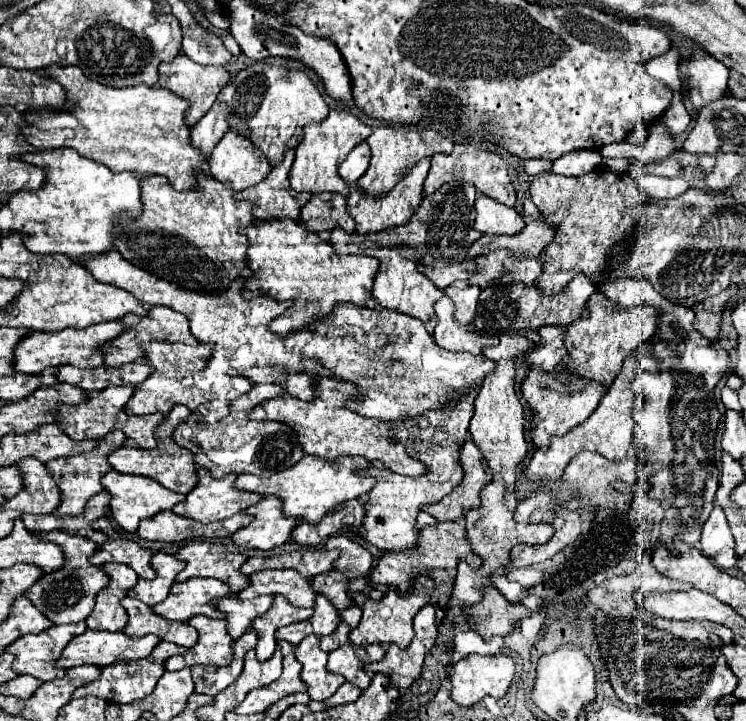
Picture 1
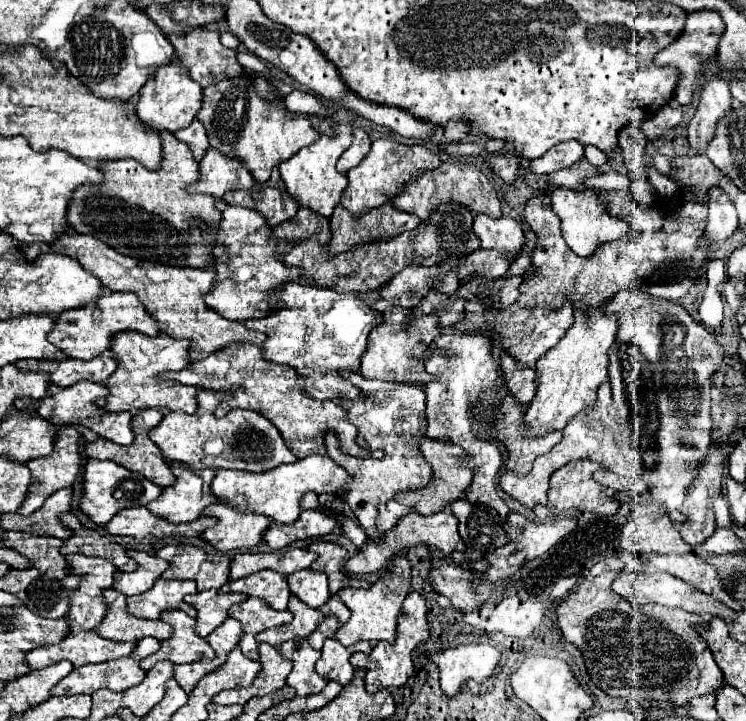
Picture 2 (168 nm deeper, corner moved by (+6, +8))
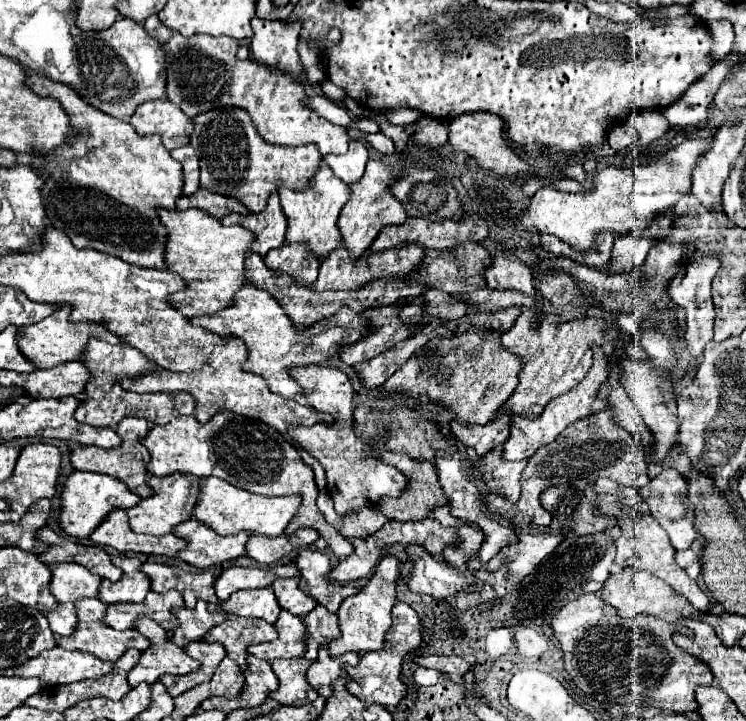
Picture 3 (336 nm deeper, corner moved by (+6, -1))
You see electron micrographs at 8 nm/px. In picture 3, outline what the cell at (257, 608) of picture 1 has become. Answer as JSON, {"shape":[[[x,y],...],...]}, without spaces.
{"shape":[[[198,601],[194,609],[172,609],[172,615],[178,619],[178,627],[172,633],[172,641],[176,641],[176,645],[184,647],[192,641],[200,641],[202,635],[206,635],[212,627],[220,625],[222,621],[226,621],[226,613],[210,613],[206,609],[204,601]]]}

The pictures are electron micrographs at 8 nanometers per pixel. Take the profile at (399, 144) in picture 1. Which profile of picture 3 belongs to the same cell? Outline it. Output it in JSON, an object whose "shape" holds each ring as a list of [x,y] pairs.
{"shape":[[[368,161],[364,177],[350,185],[352,195],[350,195],[350,201],[340,211],[338,229],[342,233],[342,241],[352,257],[352,261],[360,259],[366,253],[366,249],[378,237],[380,229],[384,229],[388,225],[404,225],[406,209],[398,199],[394,199],[388,193],[388,185],[392,181],[396,181],[396,177],[390,173],[390,169],[382,161]]]}

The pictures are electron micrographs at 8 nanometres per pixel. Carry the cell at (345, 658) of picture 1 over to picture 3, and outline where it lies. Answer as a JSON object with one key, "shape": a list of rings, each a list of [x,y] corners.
{"shape":[[[324,647],[318,649],[318,659],[308,667],[306,673],[306,681],[322,695],[322,697],[330,697],[332,695],[332,687],[330,683],[334,679],[338,679],[342,675],[342,665],[344,661],[352,661],[354,655],[346,655],[340,659],[332,659],[328,657],[328,651]]]}

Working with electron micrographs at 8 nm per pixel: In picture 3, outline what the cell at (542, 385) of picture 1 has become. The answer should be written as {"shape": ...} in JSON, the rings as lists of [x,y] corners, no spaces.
{"shape":[[[471,447],[467,448],[466,455],[468,465],[472,465],[472,471],[486,483],[490,493],[502,495],[512,503],[518,501],[520,473],[526,461],[504,461],[502,447],[496,447],[490,453],[486,453],[484,459],[478,459],[475,450]]]}

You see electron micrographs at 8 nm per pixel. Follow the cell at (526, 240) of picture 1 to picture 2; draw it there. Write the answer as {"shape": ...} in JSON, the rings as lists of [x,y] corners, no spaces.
{"shape":[[[478,248],[476,252],[468,254],[462,260],[462,264],[456,268],[458,280],[464,280],[470,274],[484,274],[486,278],[500,278],[500,276],[506,276],[512,262],[514,262],[514,256]]]}

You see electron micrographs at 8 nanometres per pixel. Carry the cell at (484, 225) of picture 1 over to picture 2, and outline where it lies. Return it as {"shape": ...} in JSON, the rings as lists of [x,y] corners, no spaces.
{"shape":[[[478,214],[474,218],[474,234],[480,238],[482,248],[496,248],[514,256],[524,246],[522,226],[510,216],[490,218],[486,214]]]}

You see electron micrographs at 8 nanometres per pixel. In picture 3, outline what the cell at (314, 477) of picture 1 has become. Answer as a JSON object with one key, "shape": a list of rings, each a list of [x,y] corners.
{"shape":[[[208,477],[208,479],[200,479],[200,505],[196,505],[192,517],[204,525],[210,525],[210,529],[214,529],[220,535],[236,535],[240,531],[248,531],[266,537],[276,537],[284,533],[288,521],[298,511],[298,507],[300,507],[300,497],[254,495],[230,485],[228,481]]]}

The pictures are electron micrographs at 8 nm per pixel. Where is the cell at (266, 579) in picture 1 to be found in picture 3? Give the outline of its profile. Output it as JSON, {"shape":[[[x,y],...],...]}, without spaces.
{"shape":[[[270,587],[236,591],[236,593],[232,593],[232,597],[226,603],[220,603],[218,607],[224,613],[256,617],[256,619],[264,619],[266,623],[274,623],[280,613],[280,605]]]}

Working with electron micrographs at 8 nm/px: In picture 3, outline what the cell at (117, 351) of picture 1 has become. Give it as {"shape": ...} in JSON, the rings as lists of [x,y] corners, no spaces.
{"shape":[[[60,307],[44,321],[20,329],[20,353],[24,353],[24,357],[28,357],[28,361],[34,361],[36,369],[48,369],[54,365],[62,365],[62,363],[80,359],[90,337],[102,339],[112,345],[120,343],[120,339],[116,335],[112,335],[104,325],[100,325],[100,323],[70,323],[68,315],[70,315],[70,307]]]}

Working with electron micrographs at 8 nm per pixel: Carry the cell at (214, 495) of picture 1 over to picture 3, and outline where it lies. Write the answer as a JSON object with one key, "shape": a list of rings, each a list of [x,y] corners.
{"shape":[[[168,475],[168,477],[148,477],[148,487],[154,491],[152,497],[142,499],[140,505],[128,509],[128,523],[130,529],[136,533],[150,533],[150,535],[166,535],[178,523],[192,517],[192,509],[198,503],[198,477],[192,475]]]}

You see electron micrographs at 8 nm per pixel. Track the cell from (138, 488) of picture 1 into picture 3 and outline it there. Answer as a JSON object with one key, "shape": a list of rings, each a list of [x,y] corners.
{"shape":[[[74,471],[64,483],[60,499],[62,499],[60,517],[58,517],[60,529],[70,537],[82,537],[82,539],[88,537],[110,511],[130,509],[136,503],[140,503],[140,497],[130,493],[122,481],[116,481],[110,475],[88,473],[88,471]]]}

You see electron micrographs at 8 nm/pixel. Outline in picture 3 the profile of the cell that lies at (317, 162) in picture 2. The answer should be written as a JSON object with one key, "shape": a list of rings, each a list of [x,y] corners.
{"shape":[[[322,161],[322,167],[312,179],[312,185],[304,191],[292,191],[292,189],[280,189],[280,203],[288,217],[288,231],[286,231],[286,243],[304,243],[308,249],[318,257],[318,261],[324,261],[330,251],[338,249],[342,245],[340,231],[336,227],[338,213],[342,211],[344,203],[350,199],[350,187],[340,181],[332,169]]]}

